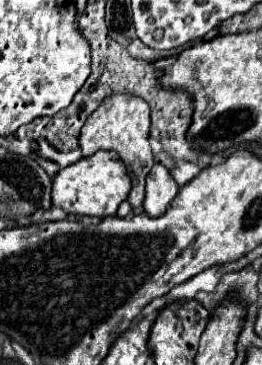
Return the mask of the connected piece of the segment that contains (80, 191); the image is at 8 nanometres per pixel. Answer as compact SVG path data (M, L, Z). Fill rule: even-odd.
M99 150L91 158L81 158L79 162L61 168L53 178L53 204L65 214L87 214L87 216L113 216L117 206L127 198L131 190L131 180L121 158L115 158L113 150Z

